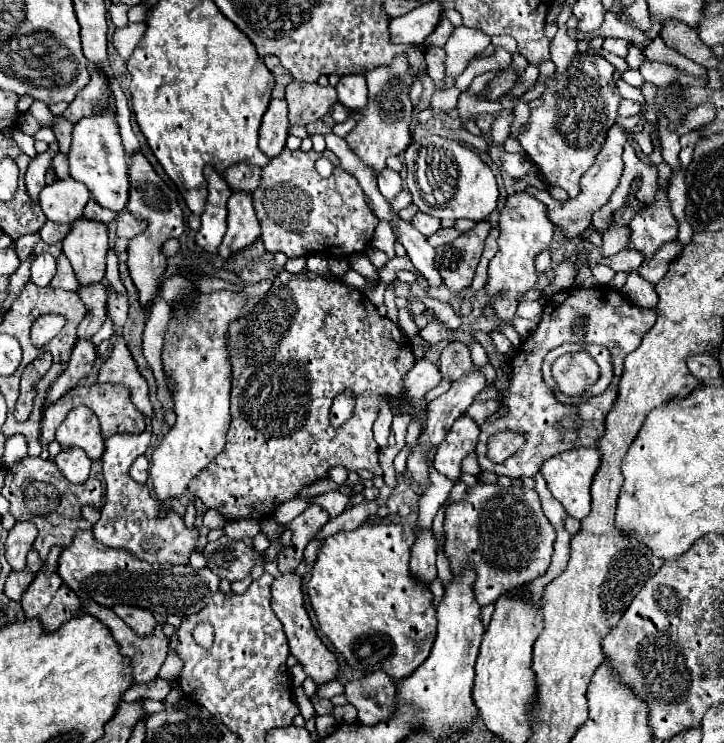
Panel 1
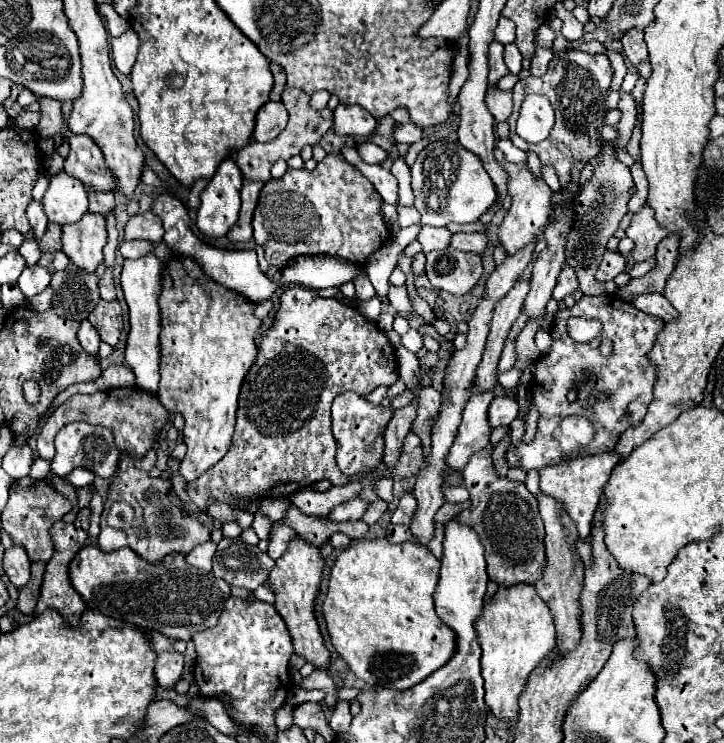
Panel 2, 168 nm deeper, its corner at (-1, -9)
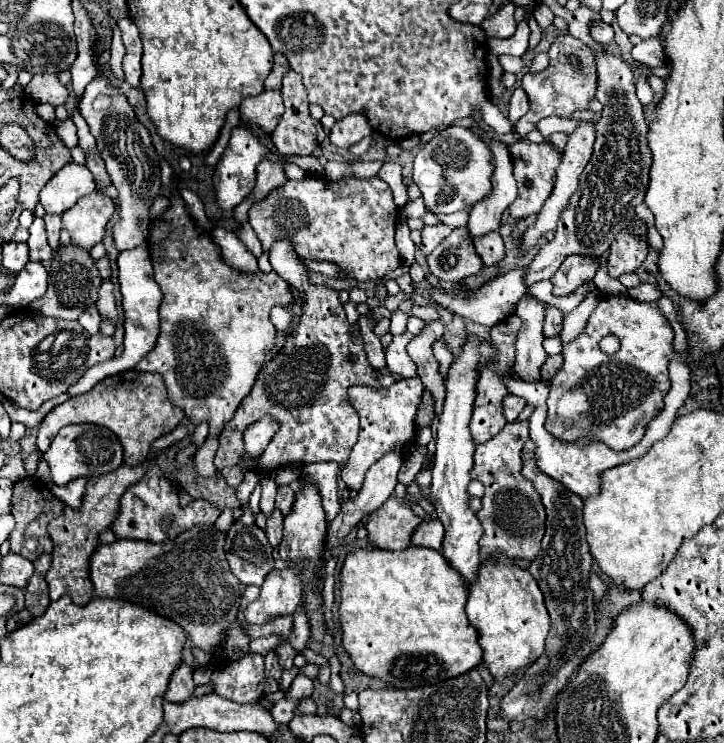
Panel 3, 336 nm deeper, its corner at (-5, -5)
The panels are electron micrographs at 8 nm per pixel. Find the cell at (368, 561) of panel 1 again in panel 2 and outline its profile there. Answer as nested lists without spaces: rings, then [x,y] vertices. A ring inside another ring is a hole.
[[[362,538],[340,550],[330,570],[328,592],[322,602],[322,614],[334,650],[350,666],[354,676],[372,686],[380,684],[380,688],[406,690],[422,682],[436,668],[444,666],[450,660],[456,648],[454,632],[436,616],[434,610],[438,570],[440,562],[432,556],[432,552],[414,540],[392,544],[388,538]]]

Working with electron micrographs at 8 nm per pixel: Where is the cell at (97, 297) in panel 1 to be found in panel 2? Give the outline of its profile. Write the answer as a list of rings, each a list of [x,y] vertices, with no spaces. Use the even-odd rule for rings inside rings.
[[[66,268],[54,272],[50,286],[54,288],[52,308],[59,316],[70,317],[76,313],[94,310],[100,300],[96,274],[82,272],[80,268]]]

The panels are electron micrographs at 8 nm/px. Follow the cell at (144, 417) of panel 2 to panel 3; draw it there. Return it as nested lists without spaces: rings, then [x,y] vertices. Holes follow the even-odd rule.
[[[128,370],[128,372],[120,372],[116,376],[108,376],[102,382],[98,382],[90,392],[86,392],[82,396],[74,396],[74,398],[66,400],[64,404],[56,406],[38,426],[36,446],[40,452],[46,452],[60,428],[64,428],[68,424],[88,422],[88,424],[98,424],[98,426],[110,428],[122,442],[124,462],[128,466],[136,466],[142,460],[146,460],[152,442],[158,436],[176,428],[182,418],[184,418],[182,408],[176,406],[176,414],[174,414],[174,406],[170,404],[168,396],[166,396],[162,376],[158,376],[154,372]]]

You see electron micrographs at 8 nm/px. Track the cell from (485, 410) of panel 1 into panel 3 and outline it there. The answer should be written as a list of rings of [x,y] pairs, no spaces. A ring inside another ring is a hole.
[[[508,394],[504,398],[504,416],[506,416],[506,420],[514,422],[524,406],[526,406],[526,400],[522,400],[522,398],[514,396],[514,394]]]

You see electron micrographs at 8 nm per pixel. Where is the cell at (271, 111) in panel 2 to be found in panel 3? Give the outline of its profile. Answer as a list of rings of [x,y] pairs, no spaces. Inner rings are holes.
[[[264,90],[258,96],[246,96],[240,104],[240,118],[272,132],[284,112],[280,90]]]

